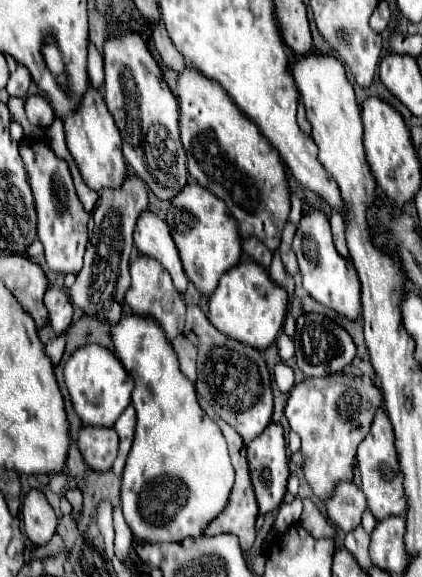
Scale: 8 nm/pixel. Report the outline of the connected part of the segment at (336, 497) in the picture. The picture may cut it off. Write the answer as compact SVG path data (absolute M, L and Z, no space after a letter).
M339 482L335 484L331 496L323 500L323 506L329 522L343 532L349 532L361 522L361 514L365 510L365 494L353 482Z

